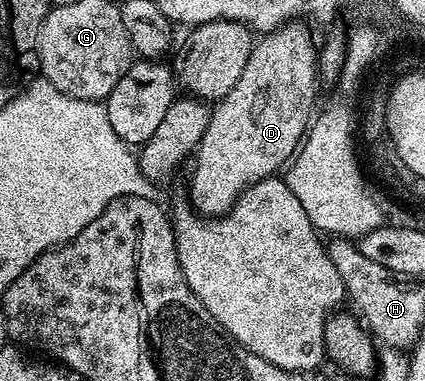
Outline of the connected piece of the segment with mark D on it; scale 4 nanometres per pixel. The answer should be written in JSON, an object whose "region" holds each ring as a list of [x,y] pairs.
{"region":[[[287,21],[276,30],[263,34],[261,38],[255,42],[252,50],[250,50],[248,65],[244,65],[244,73],[240,73],[240,81],[236,81],[236,85],[232,89],[228,89],[228,93],[223,99],[219,99],[213,104],[210,112],[210,120],[208,121],[208,129],[204,129],[204,137],[199,141],[198,150],[192,159],[192,164],[194,163],[194,172],[190,175],[190,196],[188,196],[188,202],[198,214],[207,217],[227,215],[232,209],[232,205],[252,185],[256,185],[262,179],[271,178],[275,173],[281,172],[283,168],[289,164],[290,160],[294,158],[312,122],[312,116],[315,114],[316,106],[314,107],[314,94],[317,93],[318,87],[320,88],[316,39],[314,43],[314,39],[310,36],[310,31],[305,25],[307,26],[307,24],[302,21]]]}

